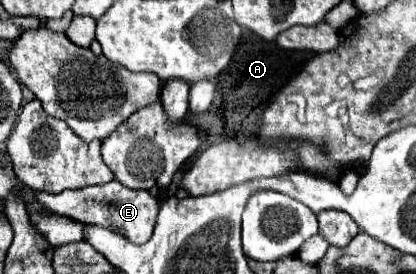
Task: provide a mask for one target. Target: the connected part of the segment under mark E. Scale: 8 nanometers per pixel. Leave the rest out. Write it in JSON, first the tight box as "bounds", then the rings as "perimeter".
{"bounds":[33,180,159,244],"perimeter":[[[111,180],[101,186],[85,186],[79,190],[63,190],[59,194],[45,194],[35,190],[33,192],[35,202],[43,208],[47,208],[53,214],[63,214],[73,220],[79,220],[83,224],[97,224],[103,228],[109,228],[133,244],[145,244],[153,234],[153,224],[159,212],[157,200],[147,190],[131,190],[125,188],[121,182]]]}

